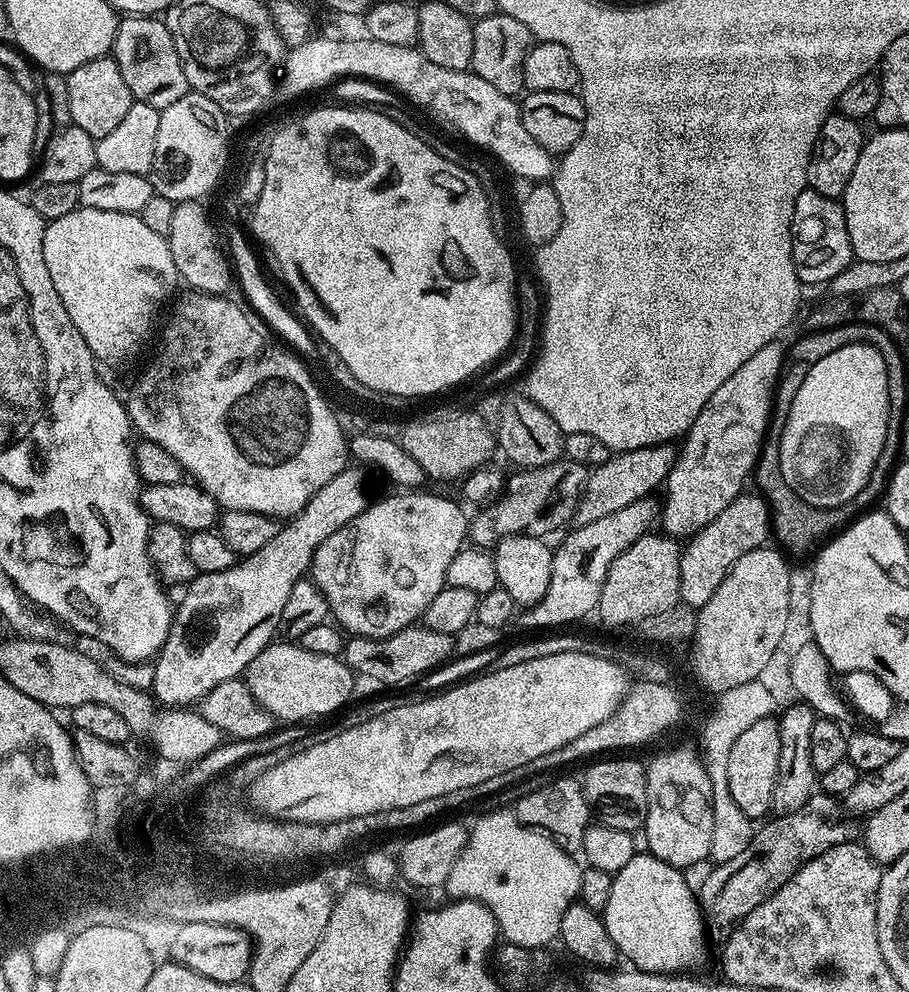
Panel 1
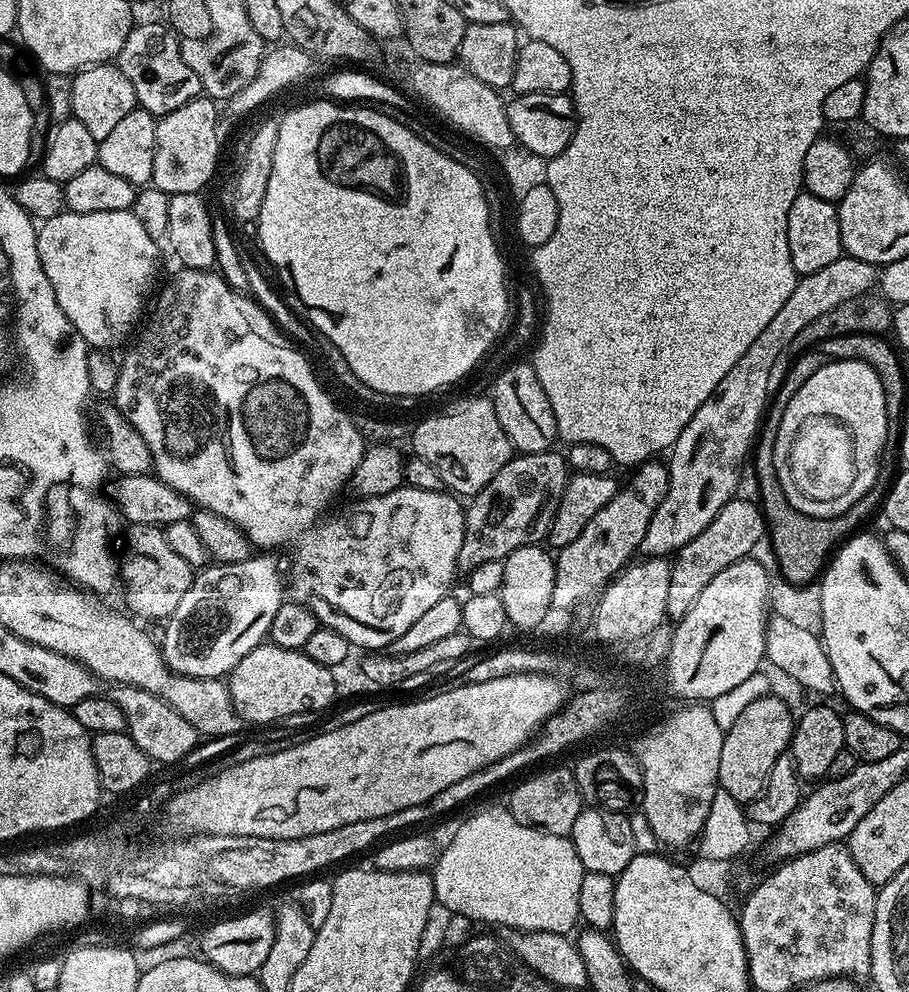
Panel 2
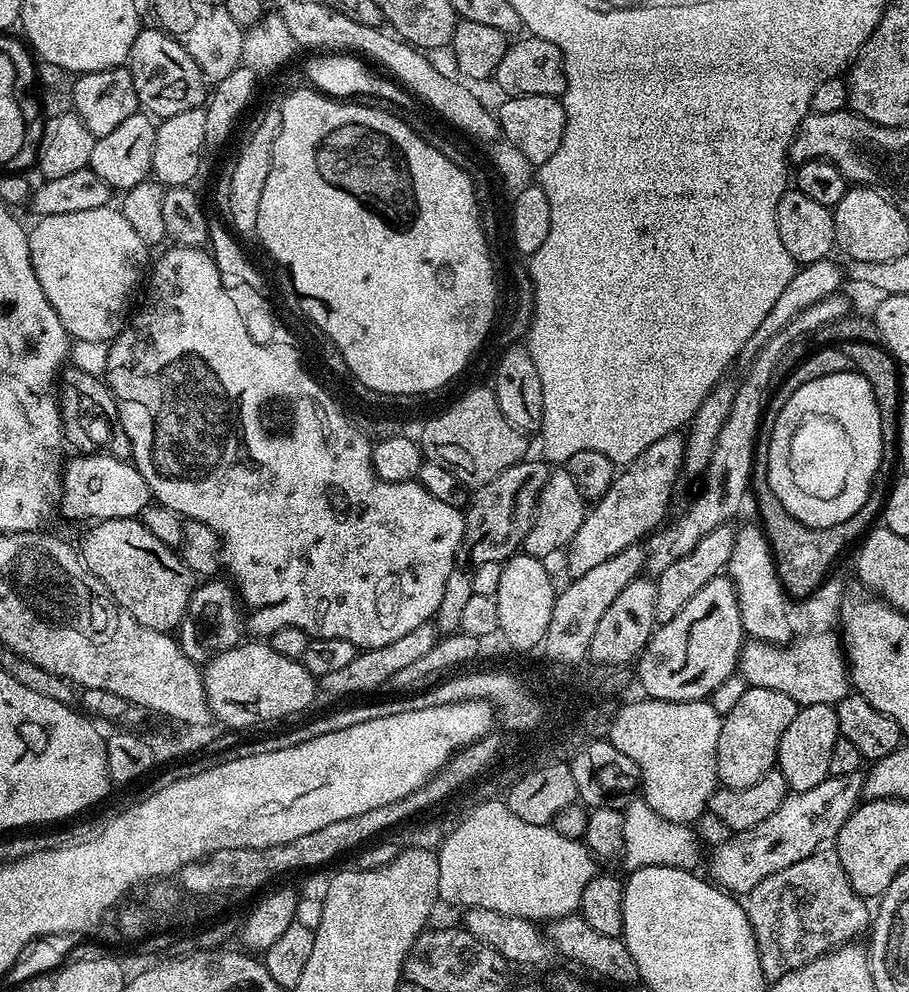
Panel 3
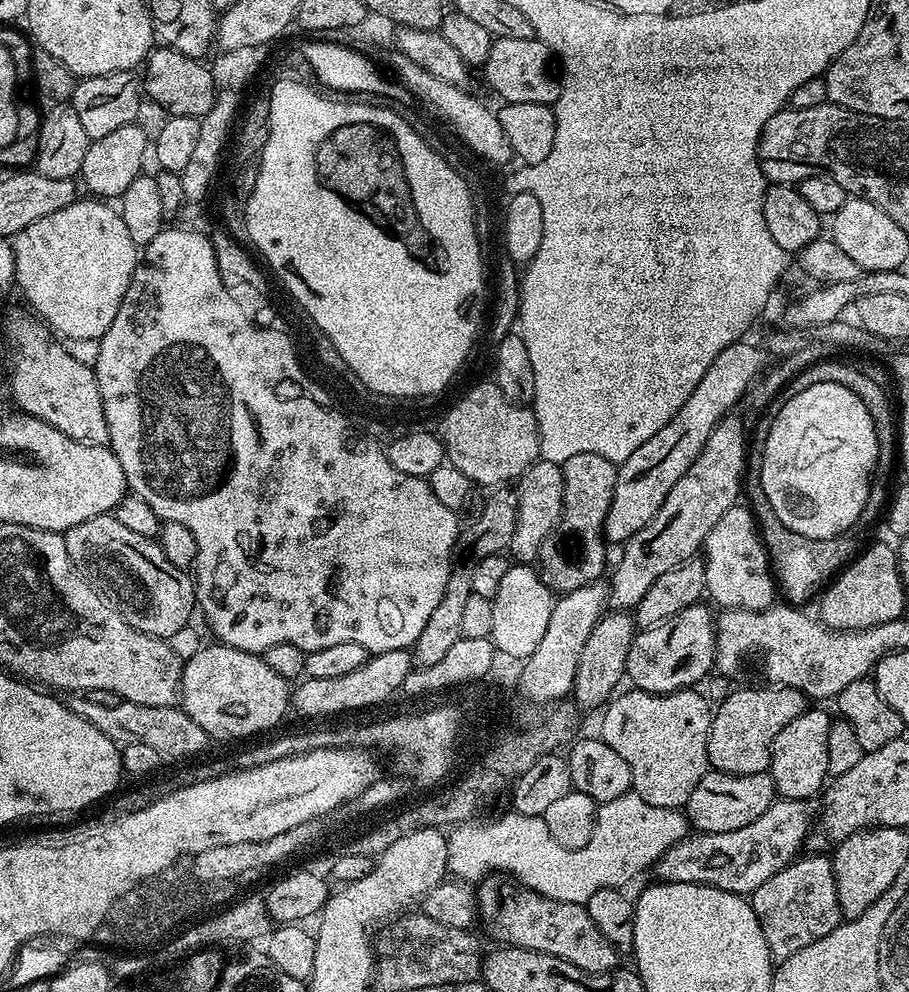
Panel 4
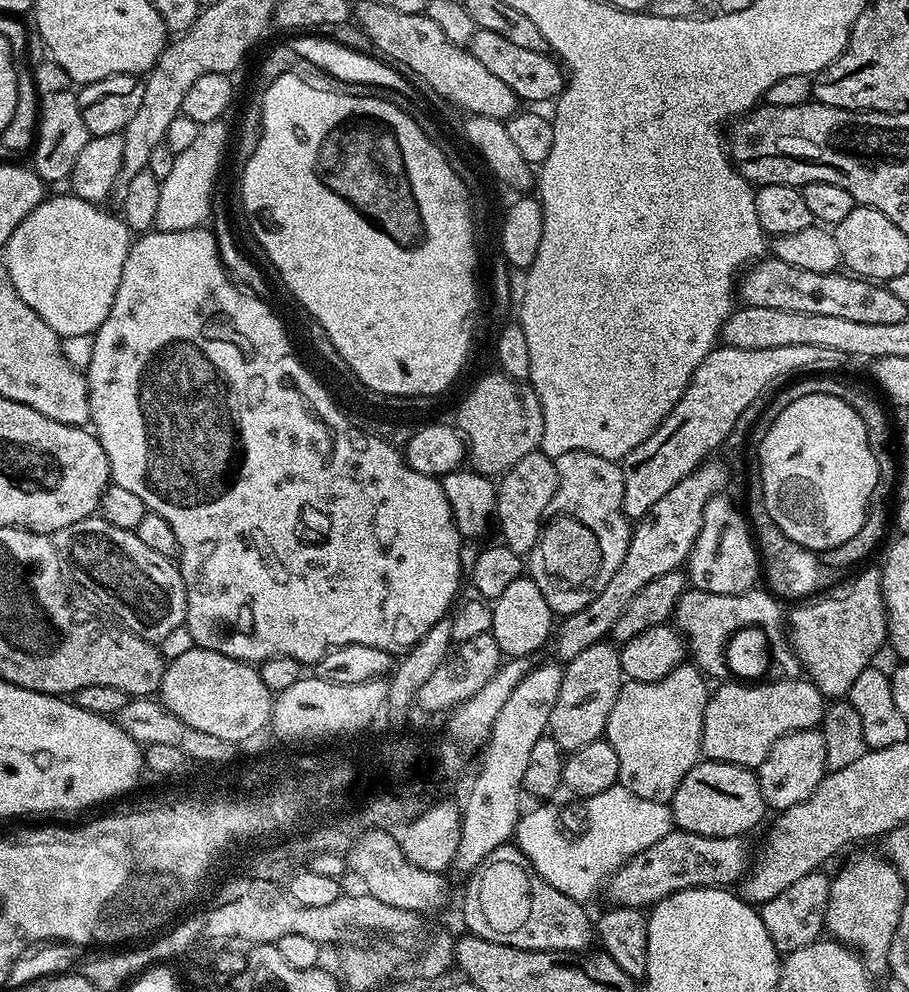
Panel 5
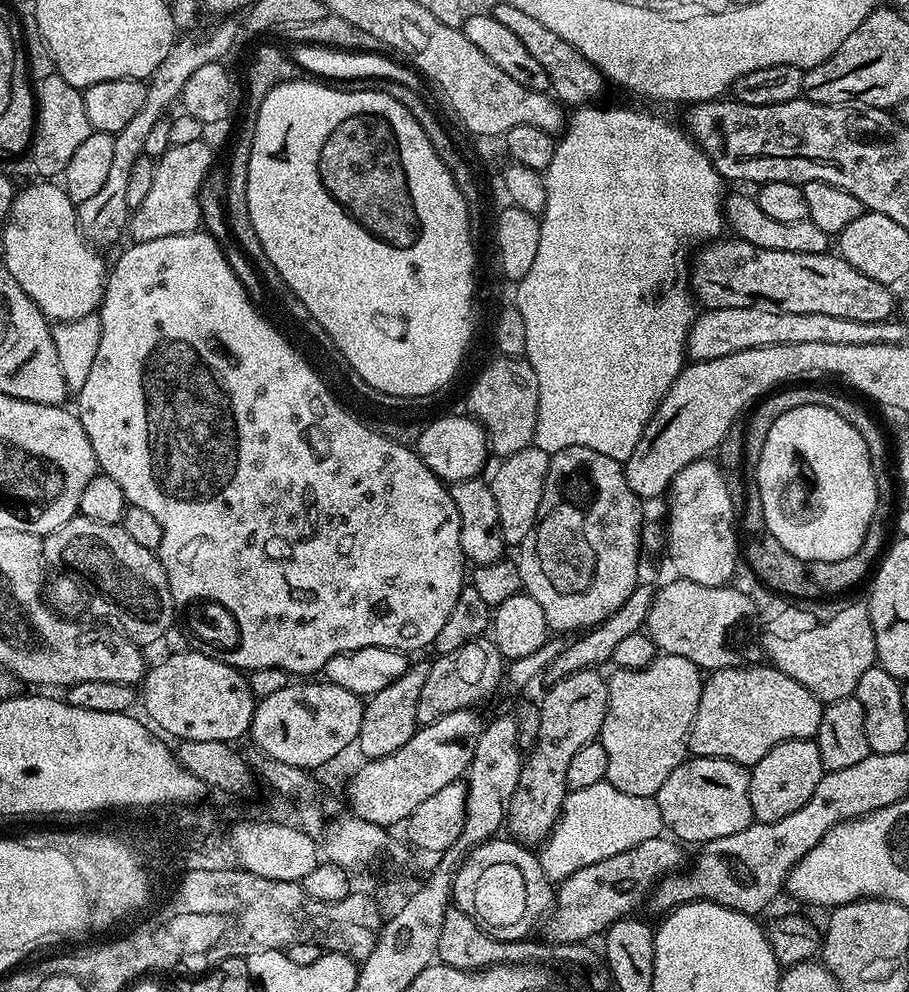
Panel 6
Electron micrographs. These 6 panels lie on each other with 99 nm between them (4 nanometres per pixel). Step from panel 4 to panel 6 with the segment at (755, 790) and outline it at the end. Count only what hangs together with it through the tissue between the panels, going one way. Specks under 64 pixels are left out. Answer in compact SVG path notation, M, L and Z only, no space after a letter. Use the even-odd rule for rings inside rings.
M692 756L684 760L678 770L671 772L670 778L662 782L662 790L658 790L654 797L658 810L662 810L665 829L677 841L695 846L703 846L712 840L738 834L738 830L746 830L746 826L754 822L748 773L747 767L733 760L709 756Z

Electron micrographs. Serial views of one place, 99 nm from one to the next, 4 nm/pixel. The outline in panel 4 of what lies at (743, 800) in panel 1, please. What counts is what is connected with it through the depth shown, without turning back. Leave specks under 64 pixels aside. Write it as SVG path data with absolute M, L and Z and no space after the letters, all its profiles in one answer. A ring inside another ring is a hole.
M767 687L740 688L730 693L720 705L715 705L708 731L708 762L715 771L735 776L769 771L778 730L806 711L806 697L796 688Z

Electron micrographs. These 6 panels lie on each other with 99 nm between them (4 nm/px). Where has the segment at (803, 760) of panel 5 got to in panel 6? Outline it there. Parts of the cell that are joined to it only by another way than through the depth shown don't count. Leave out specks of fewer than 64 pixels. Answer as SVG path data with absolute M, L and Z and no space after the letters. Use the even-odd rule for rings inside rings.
M815 739L787 740L774 746L766 758L751 765L748 773L753 817L765 824L778 822L778 818L786 818L786 814L794 814L798 806L806 806L806 802L810 802L810 794L814 794L814 786L818 786L824 774L822 754L818 754Z

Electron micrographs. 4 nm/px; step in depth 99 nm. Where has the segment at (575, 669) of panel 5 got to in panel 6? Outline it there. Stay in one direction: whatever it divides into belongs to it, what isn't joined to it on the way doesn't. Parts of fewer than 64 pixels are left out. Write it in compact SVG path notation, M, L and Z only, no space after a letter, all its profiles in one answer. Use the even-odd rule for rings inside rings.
M595 668L578 670L570 678L555 681L544 701L539 701L541 725L537 744L523 761L506 817L507 827L512 827L511 835L525 846L536 846L548 839L552 827L560 821L564 799L570 791L566 770L574 759L574 750L582 750L582 746L599 737L608 709L608 682L602 673Z

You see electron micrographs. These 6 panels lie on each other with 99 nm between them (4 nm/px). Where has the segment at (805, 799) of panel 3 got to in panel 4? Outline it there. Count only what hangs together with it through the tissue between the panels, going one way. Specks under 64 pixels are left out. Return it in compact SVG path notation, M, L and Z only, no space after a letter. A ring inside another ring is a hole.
M776 798L762 818L754 818L754 822L742 826L742 830L683 836L656 860L655 879L661 884L705 884L708 888L747 897L797 857L800 843L808 836L808 823L814 820L814 812L812 816L808 807L807 800Z

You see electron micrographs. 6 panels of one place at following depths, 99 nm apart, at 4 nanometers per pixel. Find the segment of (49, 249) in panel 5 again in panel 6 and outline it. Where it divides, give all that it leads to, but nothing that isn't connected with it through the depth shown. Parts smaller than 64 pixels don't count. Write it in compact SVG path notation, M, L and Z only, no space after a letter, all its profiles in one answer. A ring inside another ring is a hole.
M36 182L29 188L20 188L12 199L12 209L2 225L4 231L4 256L2 262L6 270L22 286L22 290L36 303L41 312L52 322L77 320L91 316L99 309L104 298L106 264L97 249L84 239L80 224L76 221L77 205L64 193L63 187L56 182Z

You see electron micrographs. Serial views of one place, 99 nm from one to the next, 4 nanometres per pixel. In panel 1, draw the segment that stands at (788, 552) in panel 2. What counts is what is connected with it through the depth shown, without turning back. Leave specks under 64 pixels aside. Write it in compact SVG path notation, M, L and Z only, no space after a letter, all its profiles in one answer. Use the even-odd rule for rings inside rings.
M765 435L764 447L760 449L760 459L757 460L754 469L754 484L756 480L755 491L763 496L764 500L768 503L770 528L774 533L775 543L789 553L791 553L790 551L810 551L809 553L811 553L821 542L827 541L833 534L851 524L865 510L871 509L875 505L872 504L875 500L877 503L881 499L889 477L885 474L884 468L893 467L893 453L884 452L884 460L878 460L874 466L874 470L870 474L870 482L866 482L863 490L850 503L843 504L837 508L810 506L810 502L798 498L798 494L794 494L794 490L790 490L786 478L782 478L782 470L780 469L780 439L776 436Z

